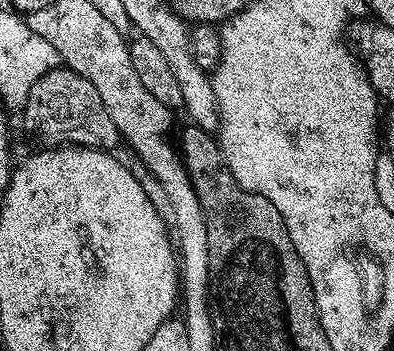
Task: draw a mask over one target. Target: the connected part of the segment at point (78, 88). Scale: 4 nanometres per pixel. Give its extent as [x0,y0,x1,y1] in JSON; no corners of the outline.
[24,68,118,152]

